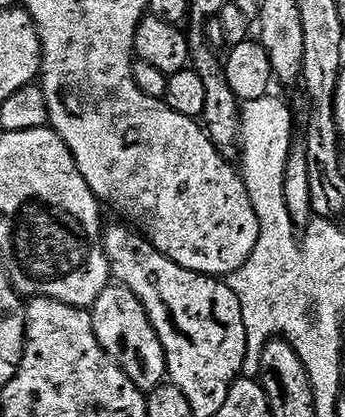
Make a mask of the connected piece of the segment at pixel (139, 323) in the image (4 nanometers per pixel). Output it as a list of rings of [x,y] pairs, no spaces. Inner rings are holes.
[[[113,286],[102,295],[102,312],[98,315],[98,323],[96,322],[98,340],[107,349],[122,347],[122,359],[120,358],[122,372],[142,392],[149,393],[167,382],[166,354],[141,301],[125,287]]]

